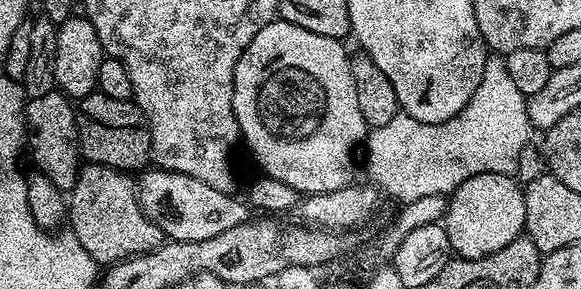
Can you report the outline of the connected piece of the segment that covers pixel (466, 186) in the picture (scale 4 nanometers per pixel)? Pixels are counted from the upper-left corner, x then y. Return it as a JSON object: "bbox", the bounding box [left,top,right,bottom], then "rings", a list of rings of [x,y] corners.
{"bbox":[441,174,525,260],"rings":[[[477,174],[451,193],[447,201],[447,213],[441,221],[445,234],[449,234],[449,246],[460,260],[485,258],[497,254],[509,246],[518,236],[524,235],[525,198],[524,189],[511,174]]]}

